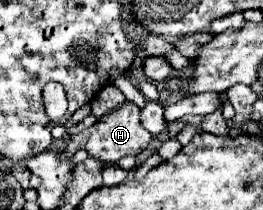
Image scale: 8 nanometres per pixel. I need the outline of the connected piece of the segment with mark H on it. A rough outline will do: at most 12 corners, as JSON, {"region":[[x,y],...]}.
{"region":[[132,102],[72,136],[62,156],[118,162],[140,154],[152,134]]}

